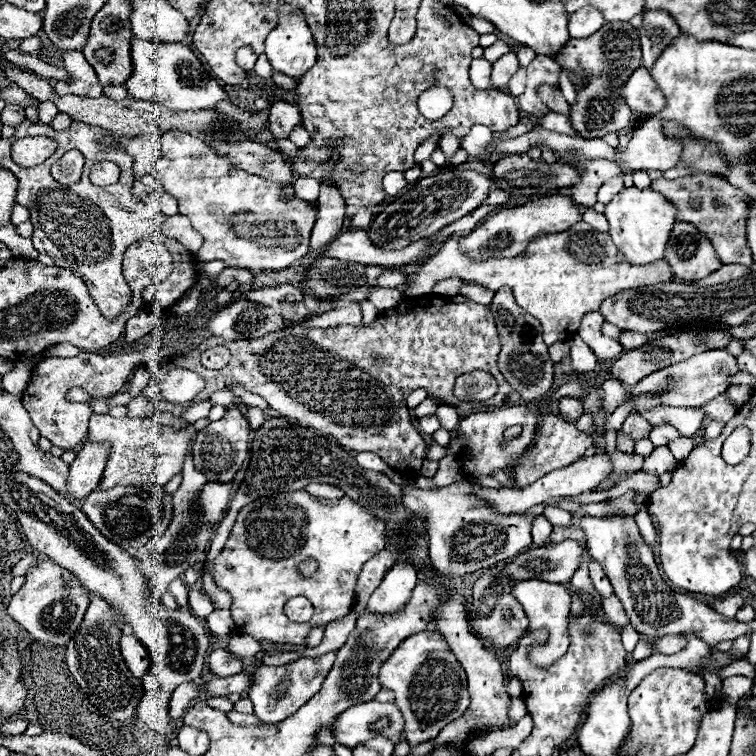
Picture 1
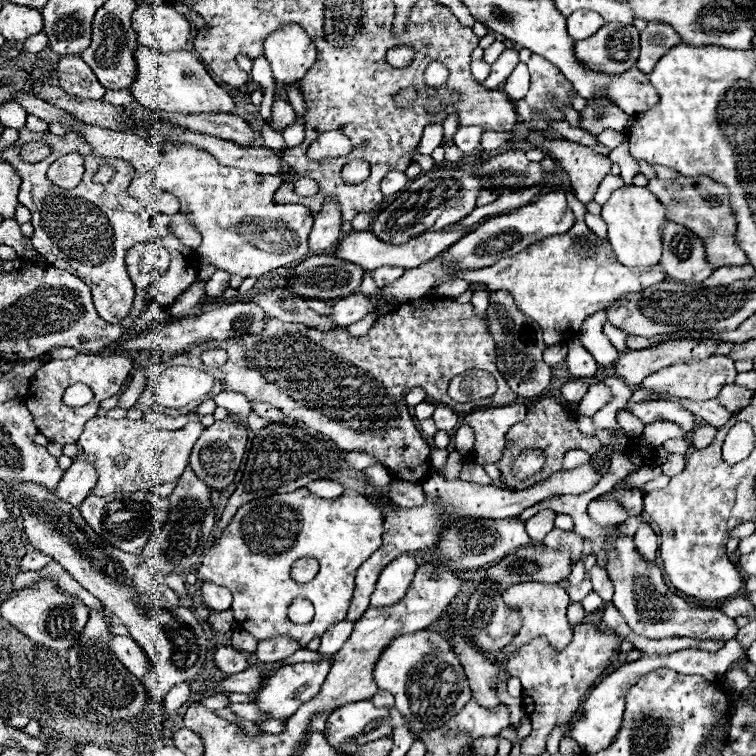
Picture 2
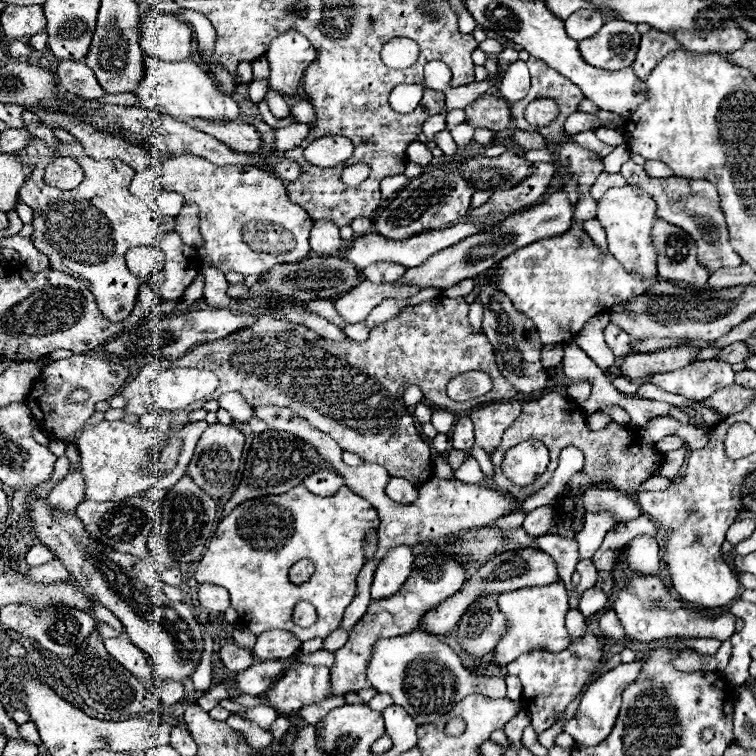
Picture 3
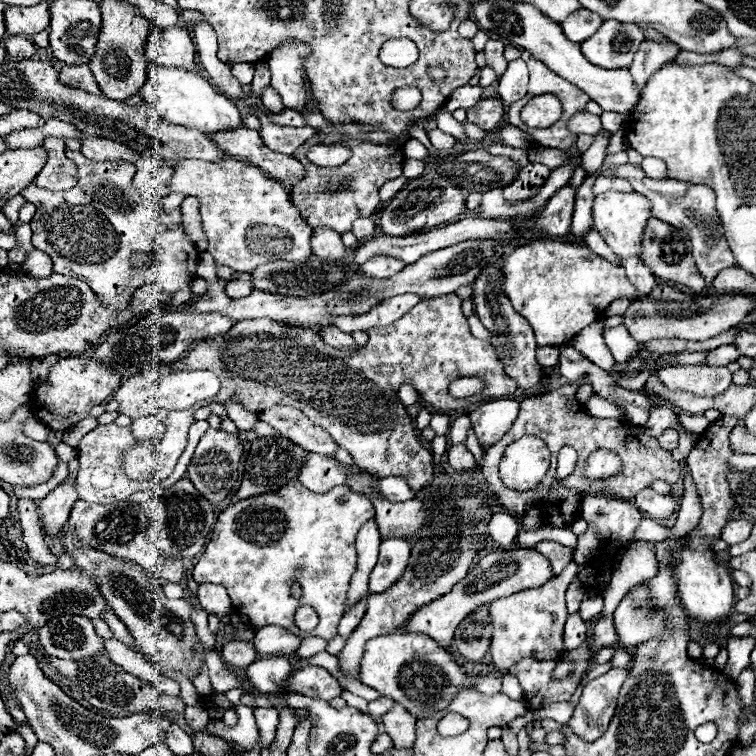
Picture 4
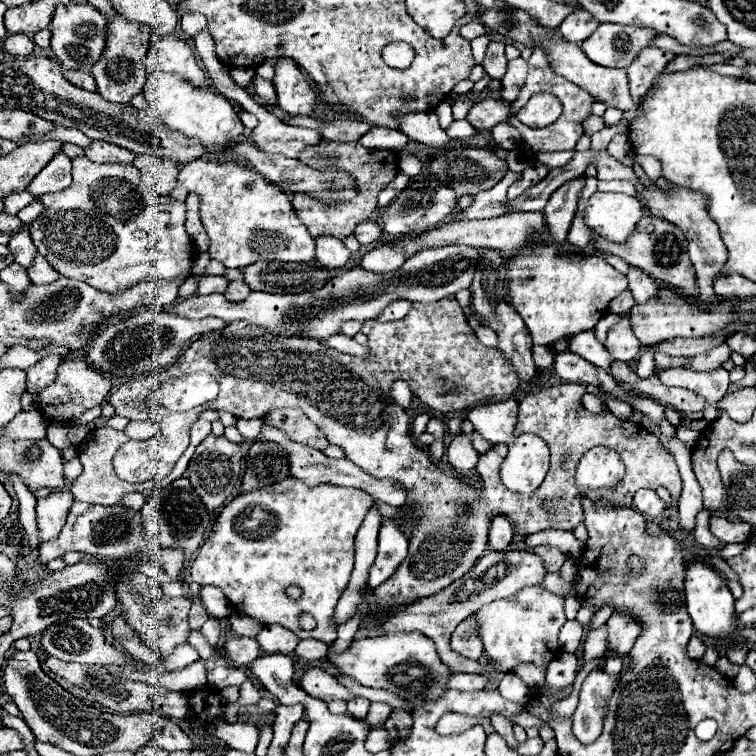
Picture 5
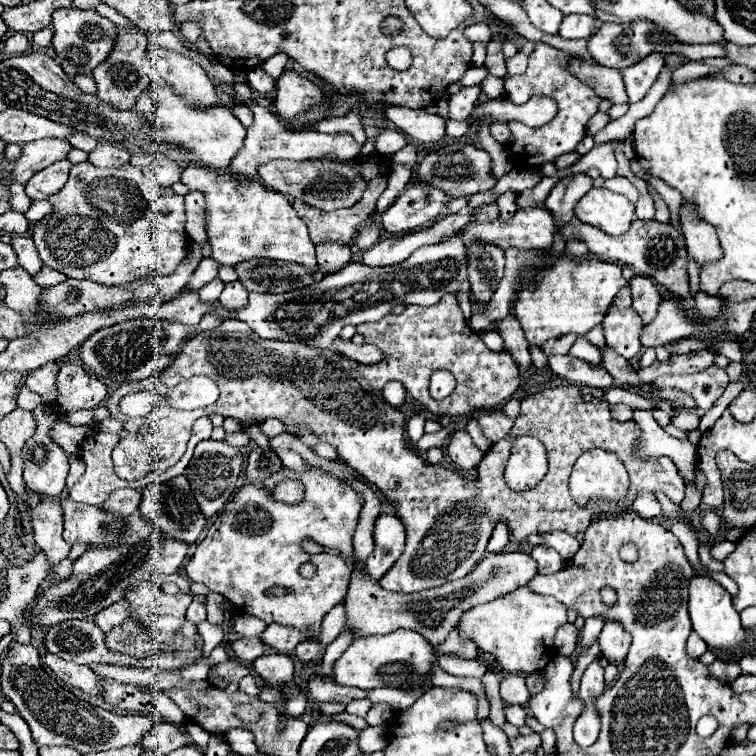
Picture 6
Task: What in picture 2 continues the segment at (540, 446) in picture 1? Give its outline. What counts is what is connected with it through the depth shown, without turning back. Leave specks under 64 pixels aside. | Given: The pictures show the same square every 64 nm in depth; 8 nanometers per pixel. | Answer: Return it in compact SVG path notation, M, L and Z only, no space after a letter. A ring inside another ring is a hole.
M546 396L536 406L532 406L528 410L528 420L518 422L512 426L506 433L505 438L508 442L508 448L506 448L504 456L502 456L500 470L502 470L502 478L506 482L506 488L510 488L510 490L524 490L524 488L528 488L528 486L544 480L544 476L550 476L552 472L558 472L562 468L566 452L570 452L570 450L586 450L586 452L592 454L592 460L600 460L600 462L610 460L608 458L608 448L604 448L596 436L582 434L576 428L576 418L572 416L572 412L568 412L566 408L562 408L562 404L556 398L552 398L552 396ZM532 448L540 448L544 452L544 456L546 456L544 468L538 474L526 478L526 480L518 480L514 476L514 472L512 472L512 462L514 462L514 458L518 454L524 452L524 450L532 450Z

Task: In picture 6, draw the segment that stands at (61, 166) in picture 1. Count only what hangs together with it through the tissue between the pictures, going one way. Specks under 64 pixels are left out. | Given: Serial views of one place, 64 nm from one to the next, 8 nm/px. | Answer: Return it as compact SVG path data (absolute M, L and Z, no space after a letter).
M60 160L30 178L26 182L26 194L30 196L30 200L46 200L48 196L60 192L68 180L70 168L72 164L68 160Z

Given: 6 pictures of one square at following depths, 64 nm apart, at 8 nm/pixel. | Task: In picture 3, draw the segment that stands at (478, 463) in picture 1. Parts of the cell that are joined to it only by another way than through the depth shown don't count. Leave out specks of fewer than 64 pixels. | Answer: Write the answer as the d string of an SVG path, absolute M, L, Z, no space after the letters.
M508 402L508 404L488 404L470 414L476 430L476 444L486 450L488 456L498 448L502 434L506 428L520 416L522 404Z

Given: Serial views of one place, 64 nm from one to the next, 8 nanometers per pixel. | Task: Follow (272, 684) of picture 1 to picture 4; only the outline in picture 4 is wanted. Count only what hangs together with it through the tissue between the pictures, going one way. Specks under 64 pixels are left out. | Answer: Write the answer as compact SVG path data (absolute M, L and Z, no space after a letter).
M304 666L292 672L282 692L302 694L314 700L330 700L334 696L340 696L344 690L338 686L336 678L328 670L320 666Z

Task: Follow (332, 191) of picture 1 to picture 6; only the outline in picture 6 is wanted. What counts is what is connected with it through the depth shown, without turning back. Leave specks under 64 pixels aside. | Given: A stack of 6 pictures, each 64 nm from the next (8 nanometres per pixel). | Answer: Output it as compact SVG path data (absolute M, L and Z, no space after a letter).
M324 242L316 246L316 256L318 256L318 268L330 274L344 268L350 262L350 248L334 242Z

